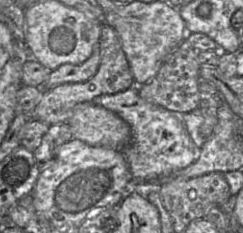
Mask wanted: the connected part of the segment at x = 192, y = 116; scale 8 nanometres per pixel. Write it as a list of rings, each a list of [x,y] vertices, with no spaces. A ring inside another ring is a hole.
[[[134,85],[115,94],[103,94],[92,103],[116,113],[128,123],[131,129],[131,142],[122,151],[128,163],[132,180],[127,185],[127,195],[134,192],[136,185],[146,182],[165,183],[175,172],[188,167],[197,158],[199,149],[206,142],[200,127],[204,117],[200,108],[188,113],[173,112],[164,107],[149,103],[139,95],[139,86]]]

